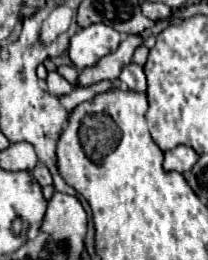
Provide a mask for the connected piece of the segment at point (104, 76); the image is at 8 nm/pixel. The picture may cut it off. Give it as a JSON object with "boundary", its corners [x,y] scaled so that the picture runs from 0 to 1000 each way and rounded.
{"boundary":[[[615,131],[596,138],[596,154],[577,162],[567,192],[548,208],[519,208],[510,223],[490,223],[490,254],[471,254],[471,269],[413,269],[413,285],[385,285],[375,323],[385,331],[442,331],[442,323],[481,323],[510,308],[548,308],[567,300],[577,269],[635,238],[635,208],[663,177],[692,169],[692,146],[673,131]]]}

